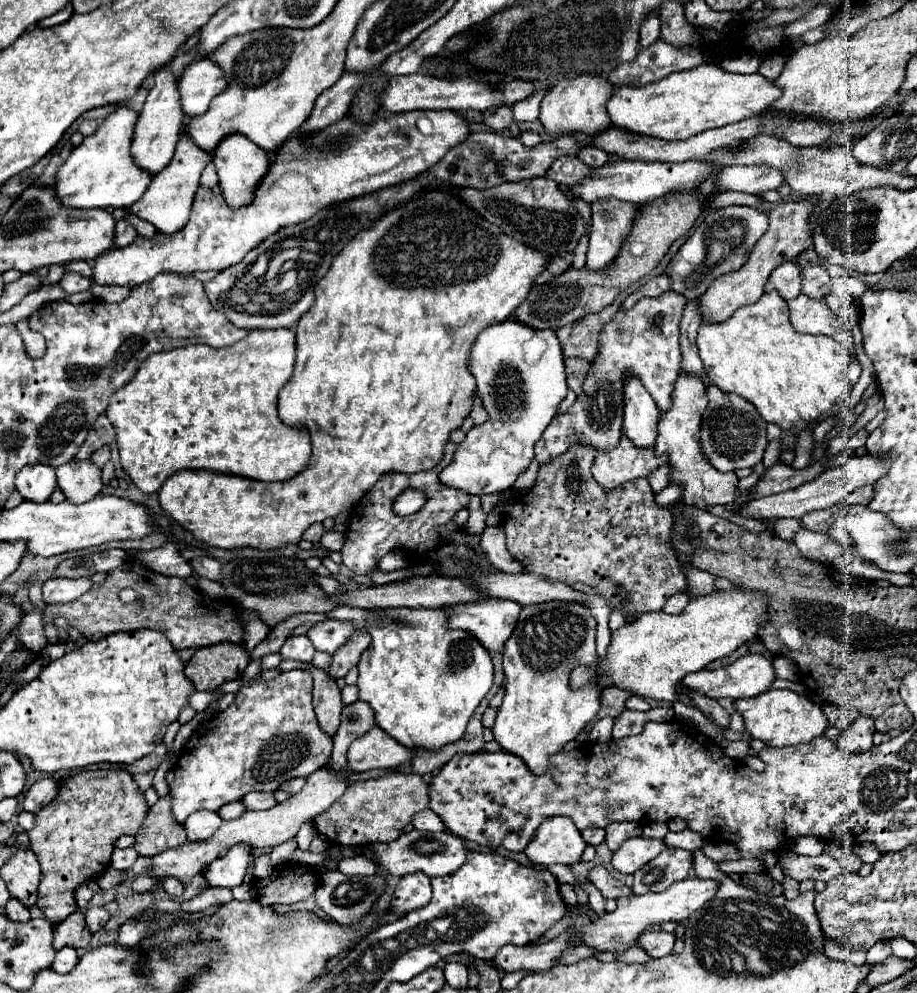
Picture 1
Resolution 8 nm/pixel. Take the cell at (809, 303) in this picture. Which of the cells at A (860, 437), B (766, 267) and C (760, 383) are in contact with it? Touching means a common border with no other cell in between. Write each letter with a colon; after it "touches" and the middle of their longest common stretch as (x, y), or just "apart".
A: apart
B: apart
C: touches (800, 331)

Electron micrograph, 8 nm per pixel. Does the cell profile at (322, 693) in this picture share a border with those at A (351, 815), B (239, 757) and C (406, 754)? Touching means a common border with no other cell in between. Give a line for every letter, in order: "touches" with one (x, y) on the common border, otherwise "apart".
A: apart
B: touches (313, 704)
C: apart

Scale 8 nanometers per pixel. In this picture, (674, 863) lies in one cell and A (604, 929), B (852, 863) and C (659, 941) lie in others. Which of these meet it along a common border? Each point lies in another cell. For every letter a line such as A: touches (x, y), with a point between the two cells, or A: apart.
A: touches (664, 889)
B: apart
C: apart

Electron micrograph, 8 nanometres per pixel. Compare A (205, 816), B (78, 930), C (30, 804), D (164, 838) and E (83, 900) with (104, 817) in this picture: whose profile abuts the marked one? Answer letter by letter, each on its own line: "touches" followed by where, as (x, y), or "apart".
A: apart
B: touches (65, 918)
C: touches (54, 797)
D: touches (142, 821)
E: touches (77, 888)

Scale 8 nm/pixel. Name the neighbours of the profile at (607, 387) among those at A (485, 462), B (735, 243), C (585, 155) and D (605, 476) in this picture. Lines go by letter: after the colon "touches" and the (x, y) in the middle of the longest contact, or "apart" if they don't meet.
A: touches (541, 435)
B: touches (678, 293)
C: apart
D: touches (613, 446)

